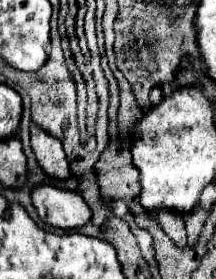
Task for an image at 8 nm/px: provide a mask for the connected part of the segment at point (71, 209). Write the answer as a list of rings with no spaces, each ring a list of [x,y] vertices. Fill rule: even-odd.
[[[41,184],[33,190],[33,206],[45,224],[61,230],[81,228],[91,220],[91,208],[75,190]]]

